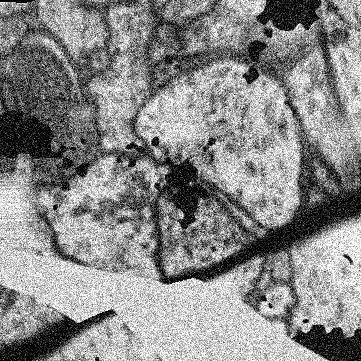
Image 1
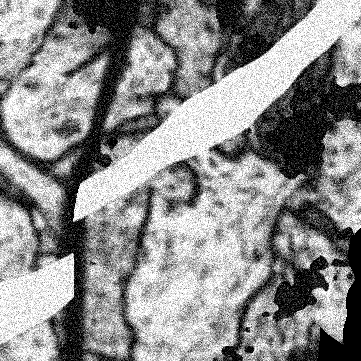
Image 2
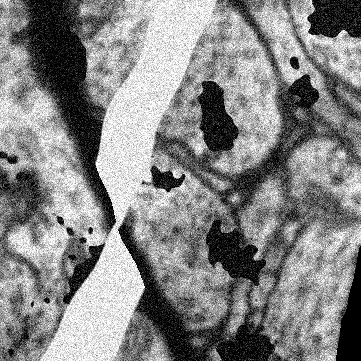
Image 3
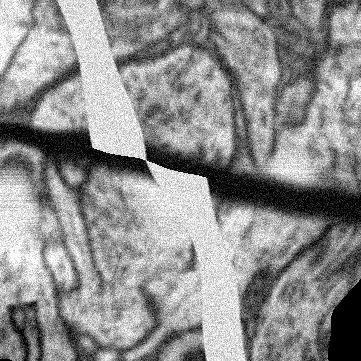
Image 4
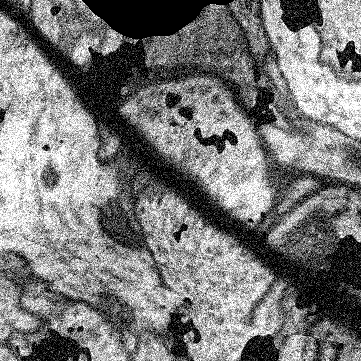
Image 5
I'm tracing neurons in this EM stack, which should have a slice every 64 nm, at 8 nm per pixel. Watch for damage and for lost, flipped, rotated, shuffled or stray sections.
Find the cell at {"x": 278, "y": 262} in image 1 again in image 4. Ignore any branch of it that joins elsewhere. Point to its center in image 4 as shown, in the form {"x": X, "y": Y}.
{"x": 50, "y": 227}

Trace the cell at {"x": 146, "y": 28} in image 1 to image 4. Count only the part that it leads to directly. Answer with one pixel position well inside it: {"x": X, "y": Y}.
{"x": 245, "y": 45}

